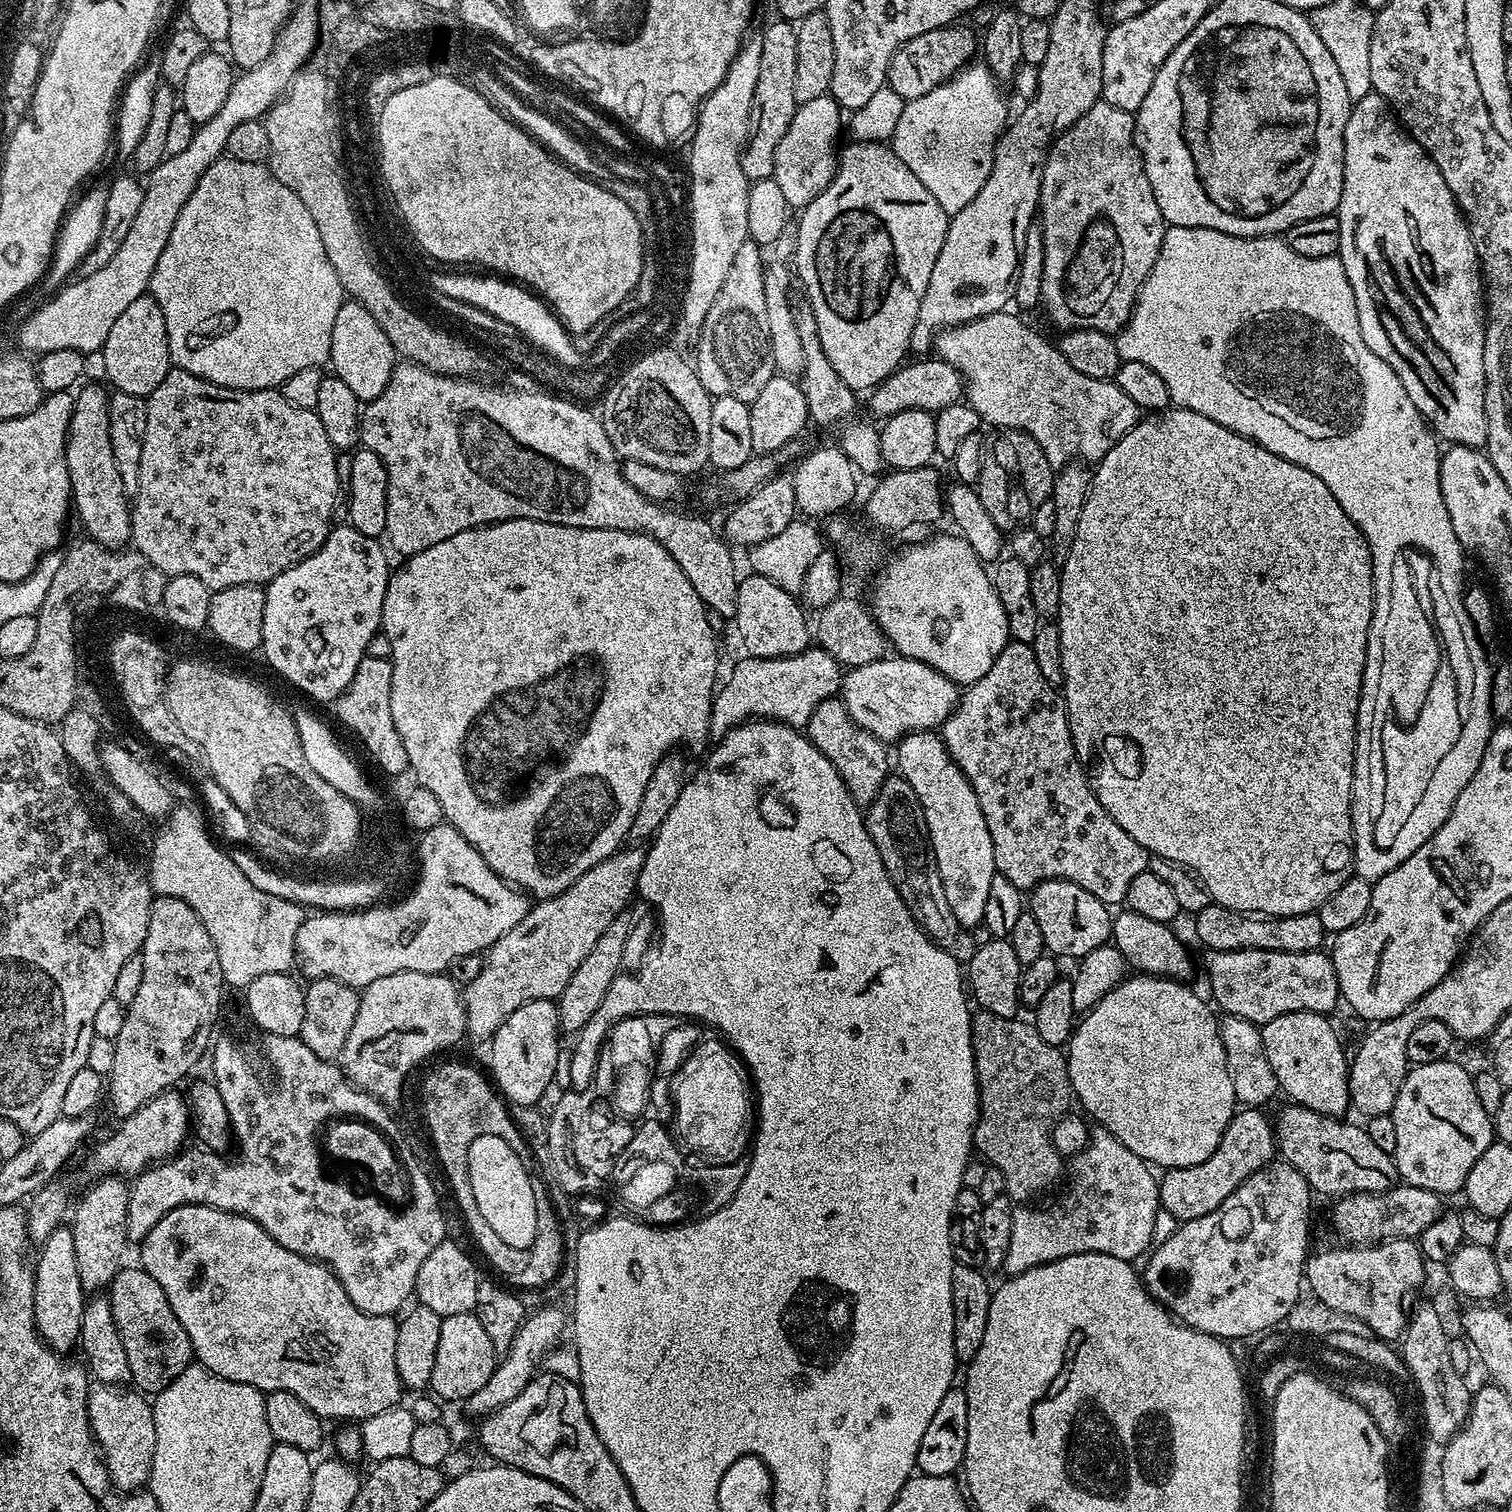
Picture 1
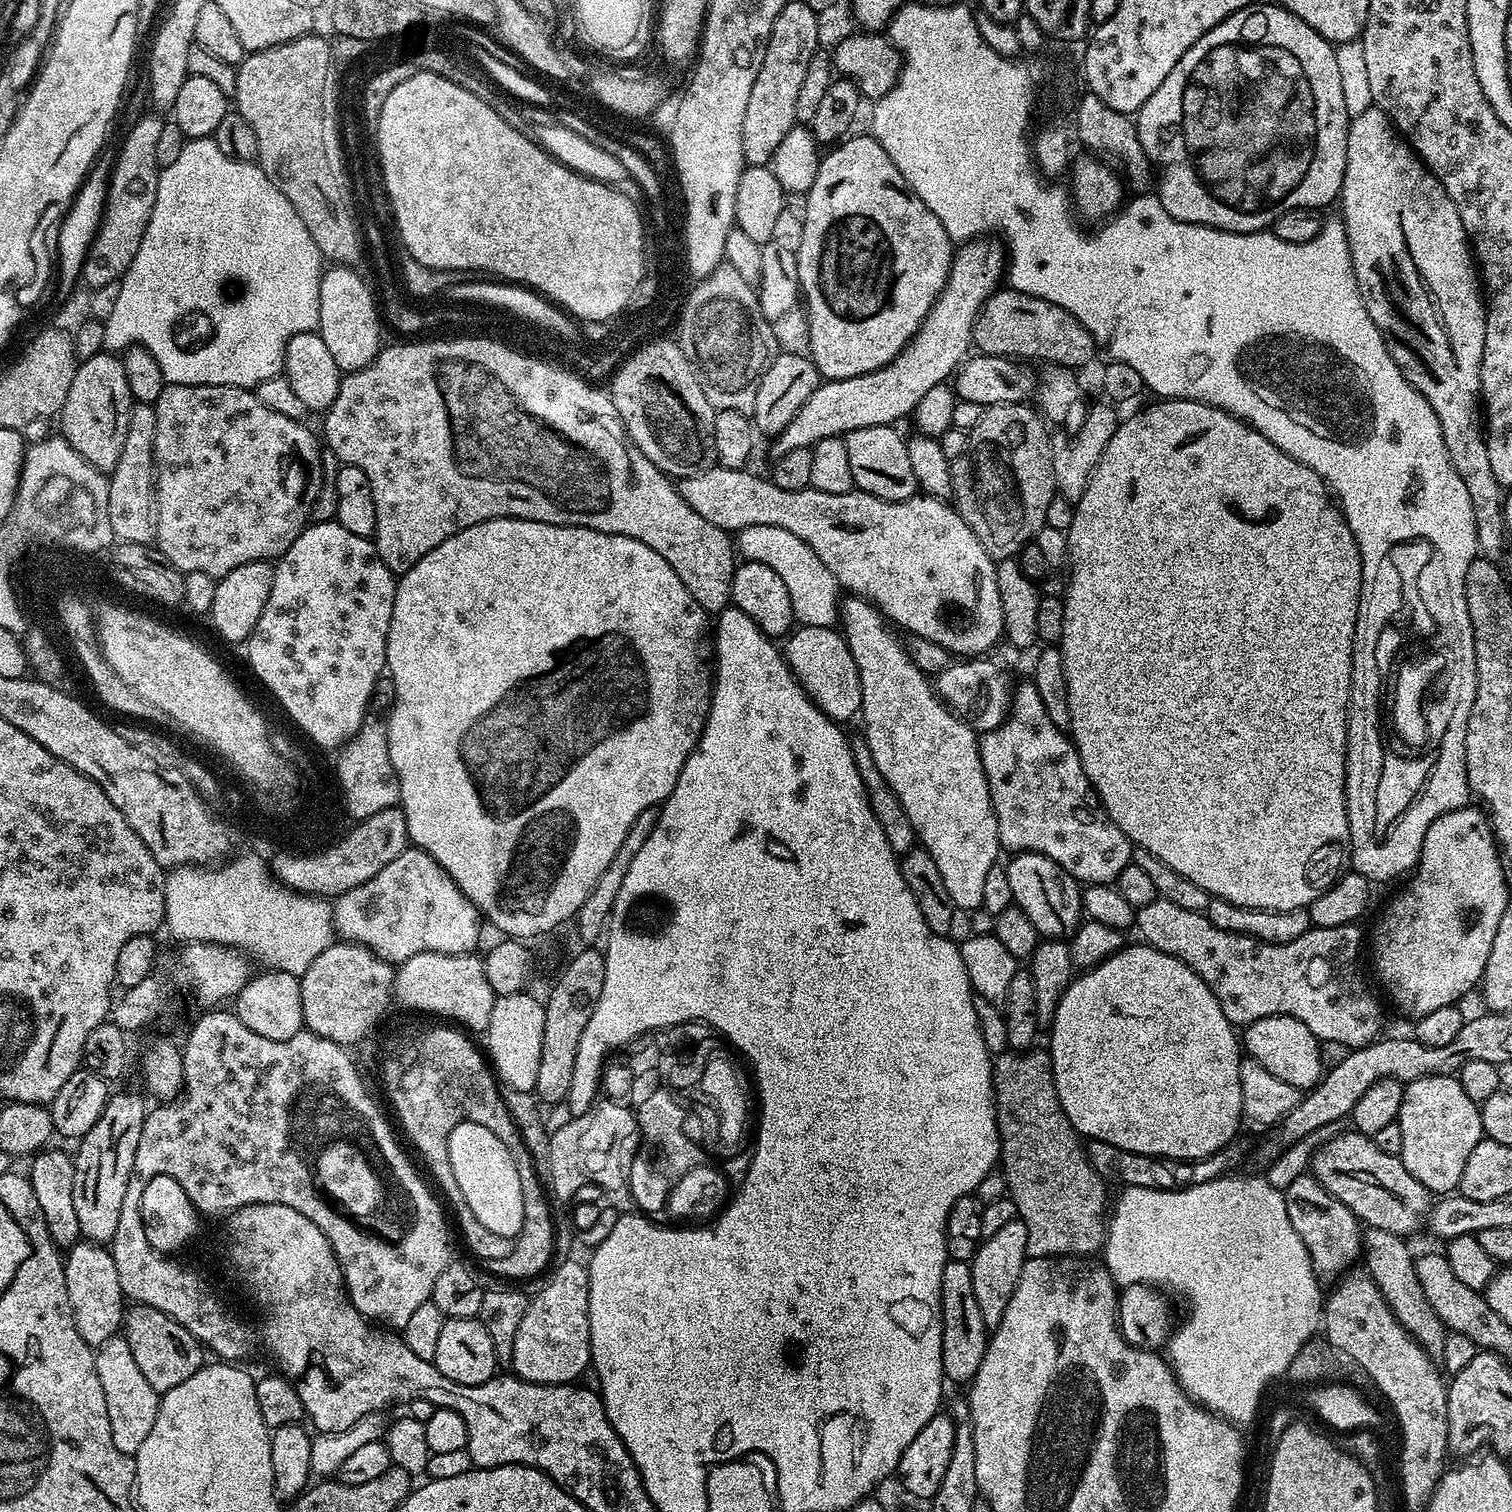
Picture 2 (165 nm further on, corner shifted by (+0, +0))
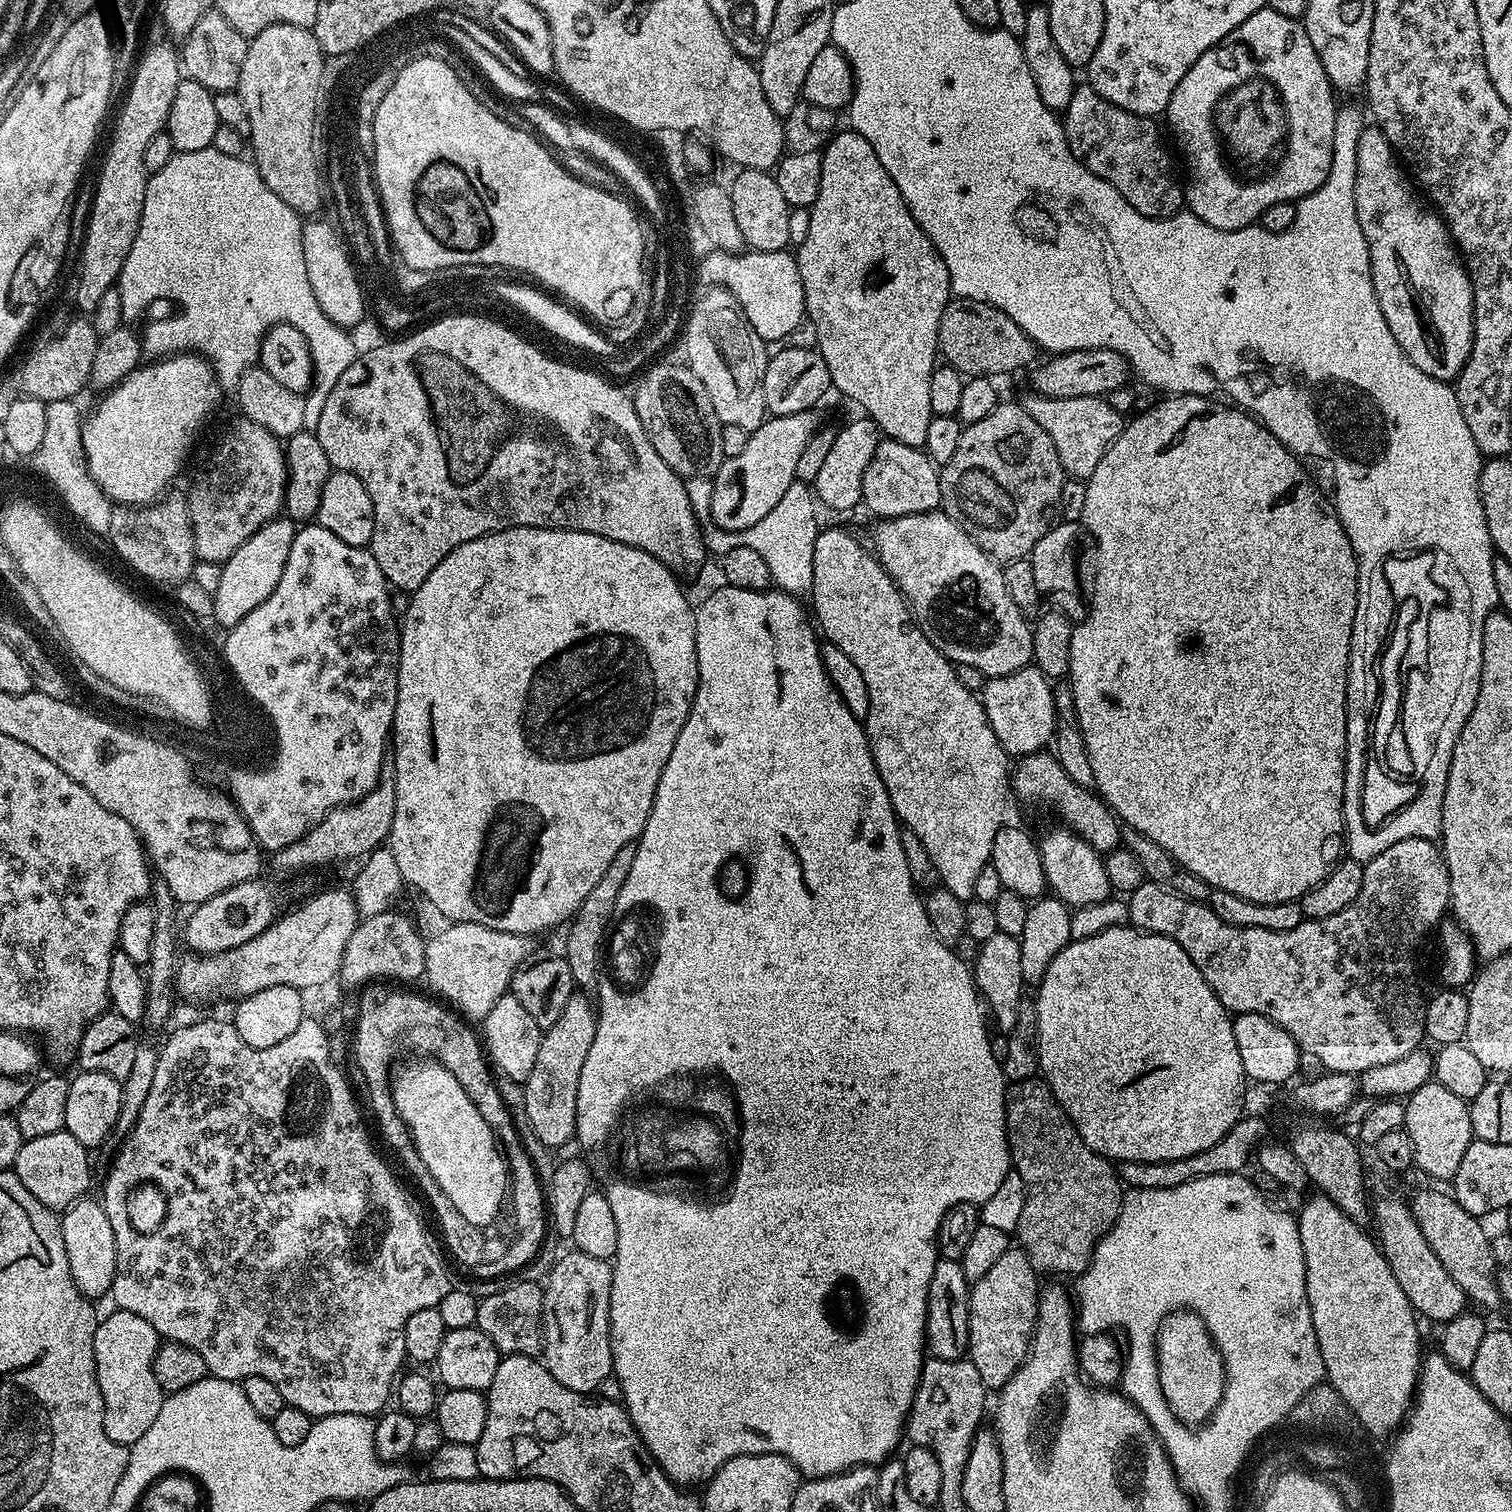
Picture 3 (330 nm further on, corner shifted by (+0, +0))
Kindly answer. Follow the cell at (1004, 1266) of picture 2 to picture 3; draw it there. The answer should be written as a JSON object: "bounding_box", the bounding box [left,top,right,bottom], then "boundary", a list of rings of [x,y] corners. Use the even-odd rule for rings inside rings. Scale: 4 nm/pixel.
{"bounding_box":[967,1247,1042,1390],"boundary":[[[1009,1247],[997,1264],[992,1267],[983,1278],[978,1278],[971,1285],[968,1294],[968,1351],[967,1359],[974,1362],[978,1374],[982,1374],[985,1389],[999,1390],[1022,1366],[1028,1356],[1028,1349],[1032,1342],[1032,1333],[1036,1331],[1036,1315],[1040,1305],[1042,1284],[1039,1284],[1036,1267],[1030,1262],[1028,1253],[1023,1247]]]}

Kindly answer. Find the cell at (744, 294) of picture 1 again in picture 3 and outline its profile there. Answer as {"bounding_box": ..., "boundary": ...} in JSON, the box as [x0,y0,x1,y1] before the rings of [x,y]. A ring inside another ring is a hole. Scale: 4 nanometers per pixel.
{"bounding_box":[682,287,770,434],"boundary":[[[709,287],[706,292],[697,295],[697,304],[687,313],[682,324],[682,341],[689,354],[687,367],[706,386],[706,394],[710,394],[710,402],[714,402],[714,410],[723,426],[742,426],[749,434],[766,419],[764,395],[760,393],[760,384],[766,374],[766,366],[770,359],[768,345],[758,336],[747,317],[740,308],[738,298],[724,287]]]}

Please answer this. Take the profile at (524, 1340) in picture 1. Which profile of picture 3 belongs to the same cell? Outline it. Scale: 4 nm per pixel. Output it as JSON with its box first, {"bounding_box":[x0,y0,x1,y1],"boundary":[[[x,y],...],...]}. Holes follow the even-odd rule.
{"bounding_box":[542,1250,612,1393],"boundary":[[[571,1250],[559,1257],[544,1289],[544,1347],[542,1362],[575,1392],[595,1393],[602,1378],[612,1375],[610,1350],[610,1286],[612,1265],[590,1254]]]}

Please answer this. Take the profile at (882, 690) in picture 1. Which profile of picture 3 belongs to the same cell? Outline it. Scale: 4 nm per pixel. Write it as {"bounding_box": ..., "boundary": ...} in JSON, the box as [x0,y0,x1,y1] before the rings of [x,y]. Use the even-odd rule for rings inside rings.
{"bounding_box":[978,666,1056,758],"boundary":[[[1035,666],[1014,670],[1014,674],[985,679],[984,688],[978,695],[994,734],[998,734],[998,742],[1002,742],[1009,757],[1019,758],[1042,752],[1053,743],[1056,734],[1056,707],[1052,689],[1049,677]]]}

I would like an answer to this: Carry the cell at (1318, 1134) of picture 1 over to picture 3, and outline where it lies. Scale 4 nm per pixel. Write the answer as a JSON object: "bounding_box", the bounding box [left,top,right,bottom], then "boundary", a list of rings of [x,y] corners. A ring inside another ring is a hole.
{"bounding_box":[1410,1188,1502,1309],"boundary":[[[1424,1188],[1413,1200],[1410,1200],[1412,1216],[1420,1224],[1422,1234],[1434,1254],[1438,1254],[1438,1262],[1446,1266],[1446,1274],[1458,1282],[1465,1297],[1472,1300],[1481,1309],[1501,1307],[1502,1301],[1496,1273],[1498,1265],[1492,1253],[1492,1242],[1489,1233],[1484,1233],[1484,1228],[1479,1219],[1470,1215],[1456,1200],[1455,1196],[1447,1191],[1435,1192],[1432,1188]]]}

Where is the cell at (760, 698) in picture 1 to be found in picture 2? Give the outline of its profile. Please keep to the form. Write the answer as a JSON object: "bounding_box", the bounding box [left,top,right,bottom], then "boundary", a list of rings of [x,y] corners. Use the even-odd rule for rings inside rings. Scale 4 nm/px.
{"bounding_box":[782,625,862,722],"boundary":[[[826,625],[797,627],[783,641],[782,655],[810,699],[831,720],[845,722],[844,720],[857,719],[862,706],[860,671],[854,662],[854,654],[850,654],[848,643],[835,627]]]}

